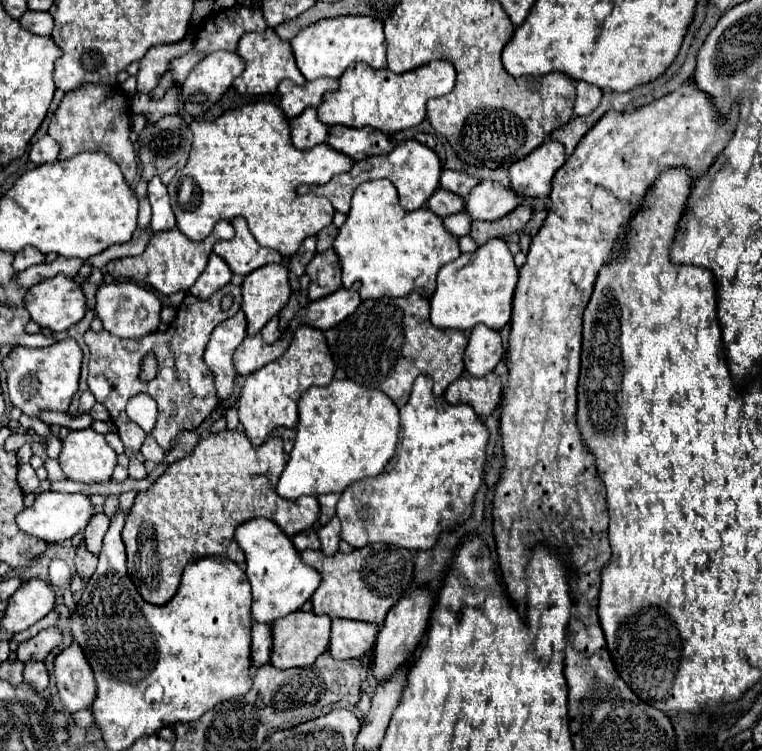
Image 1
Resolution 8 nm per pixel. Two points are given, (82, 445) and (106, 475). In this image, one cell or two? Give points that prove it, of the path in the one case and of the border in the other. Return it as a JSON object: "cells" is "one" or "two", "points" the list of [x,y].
{"cells":"one","points":[[91,464]]}

